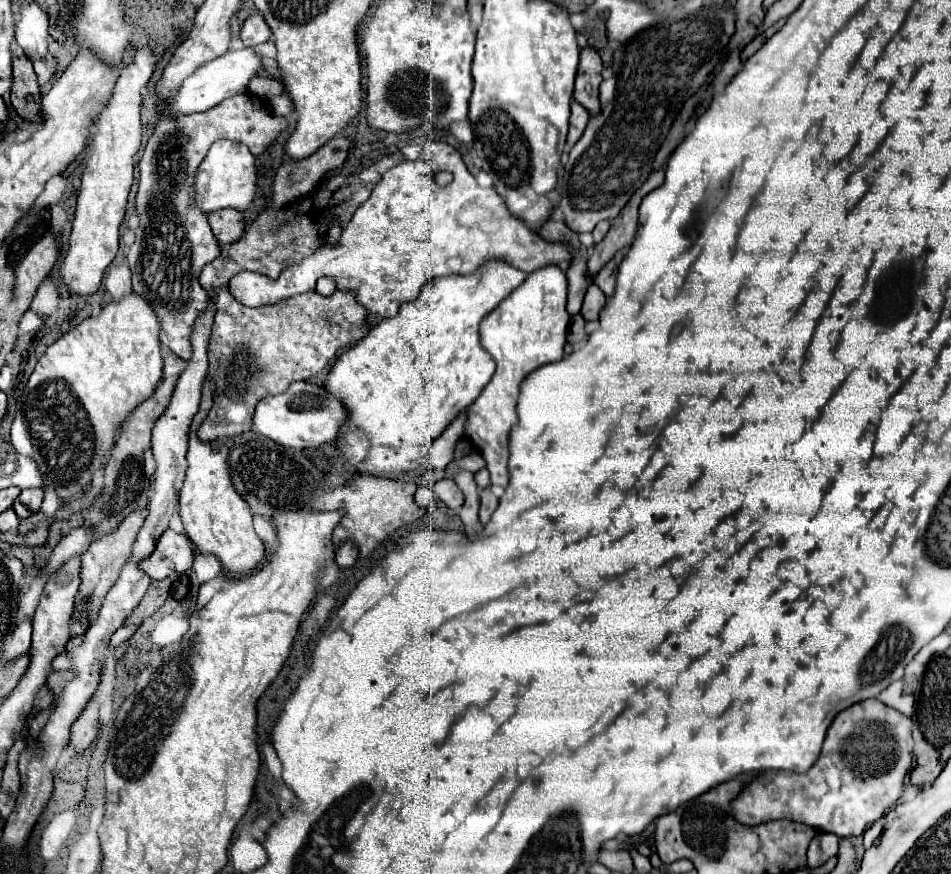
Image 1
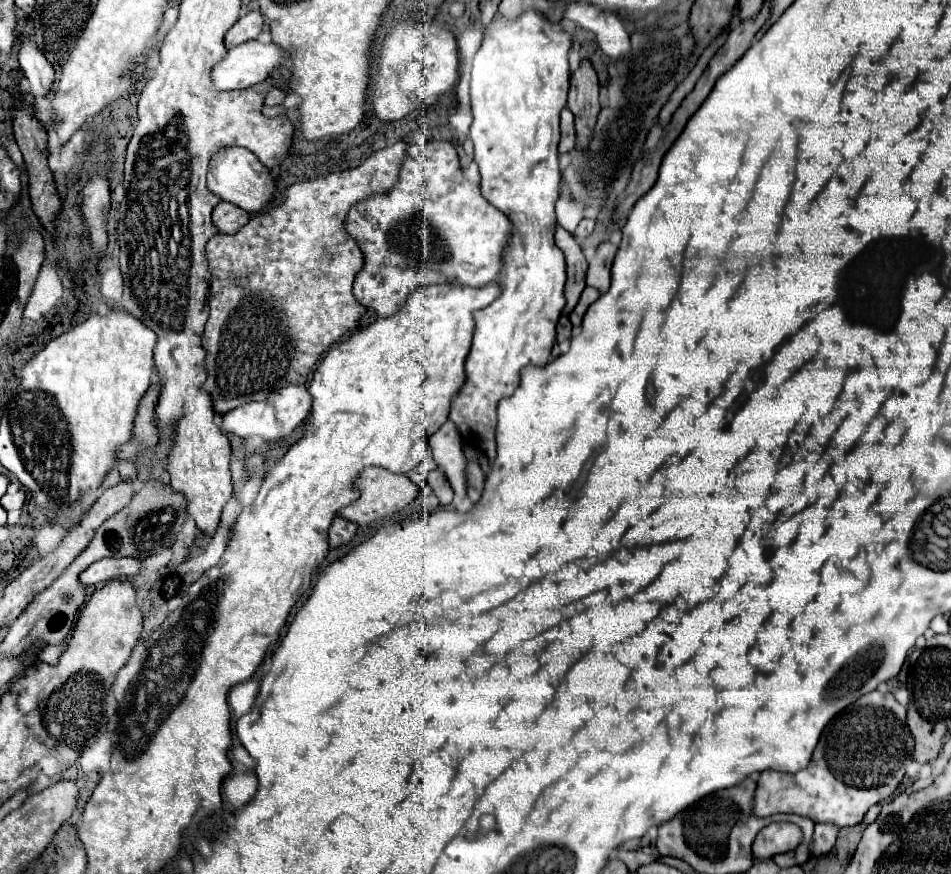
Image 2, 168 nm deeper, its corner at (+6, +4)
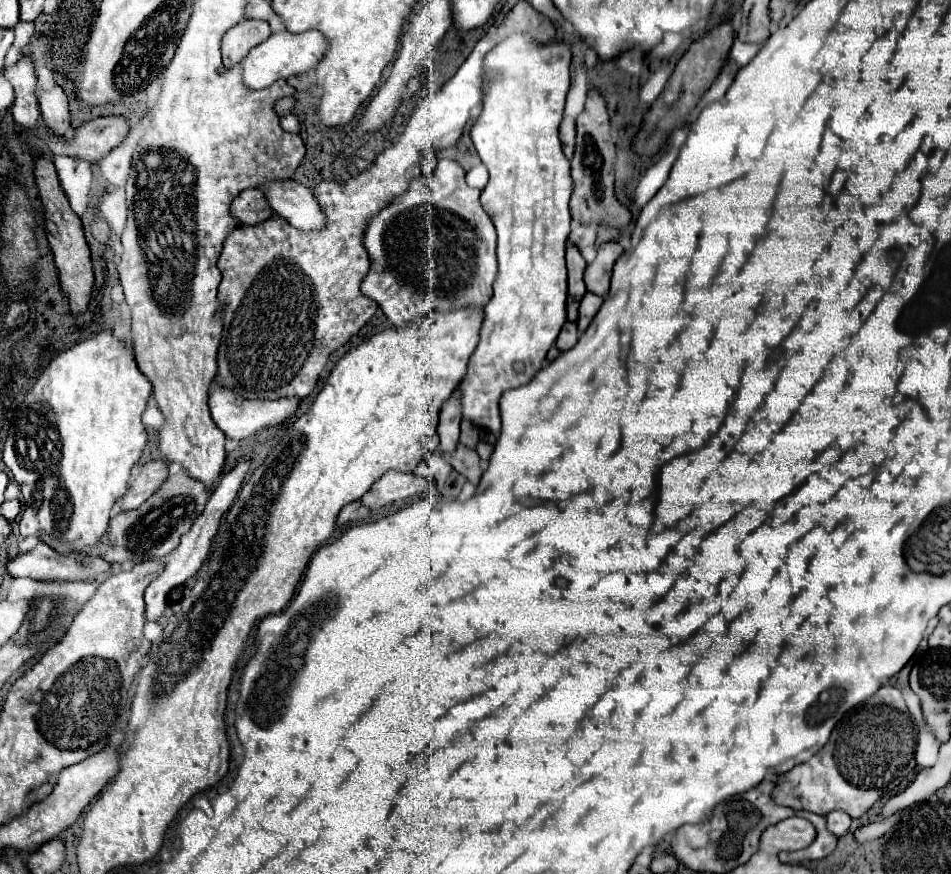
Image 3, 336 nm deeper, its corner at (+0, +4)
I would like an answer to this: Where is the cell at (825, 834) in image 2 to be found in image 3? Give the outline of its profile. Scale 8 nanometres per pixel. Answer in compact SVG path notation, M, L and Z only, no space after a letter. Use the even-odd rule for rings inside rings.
M842 811L828 813L826 819L828 819L828 831L834 833L836 837L844 835L844 833L848 831L848 827L850 827L850 821L852 821L850 815L848 815L848 813L842 813Z

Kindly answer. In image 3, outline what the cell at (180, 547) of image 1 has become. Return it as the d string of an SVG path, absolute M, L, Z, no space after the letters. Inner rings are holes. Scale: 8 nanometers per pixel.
M44 543L6 561L10 577L30 577L38 581L88 581L94 579L96 573L108 569L110 567L102 557L82 557L78 553L60 555Z

